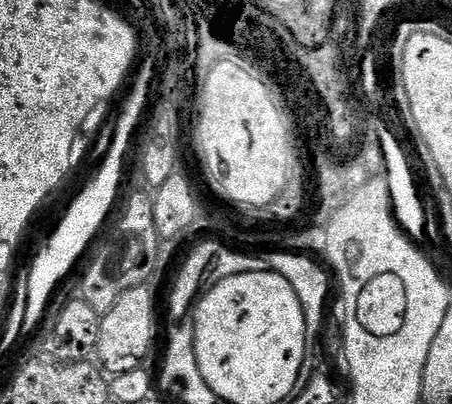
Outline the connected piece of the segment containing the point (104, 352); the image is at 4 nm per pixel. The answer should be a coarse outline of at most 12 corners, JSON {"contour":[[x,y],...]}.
{"contour":[[153,285],[126,290],[101,315],[107,375],[142,366],[160,334]]}

